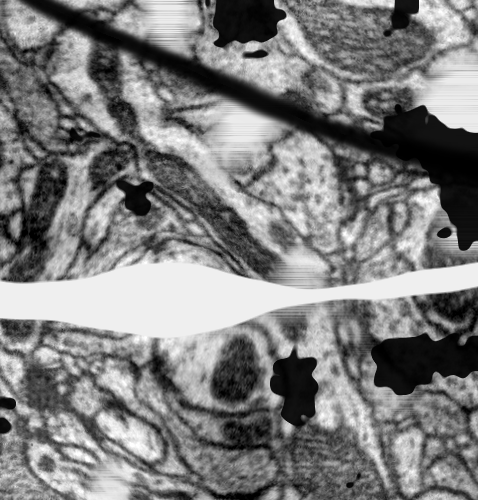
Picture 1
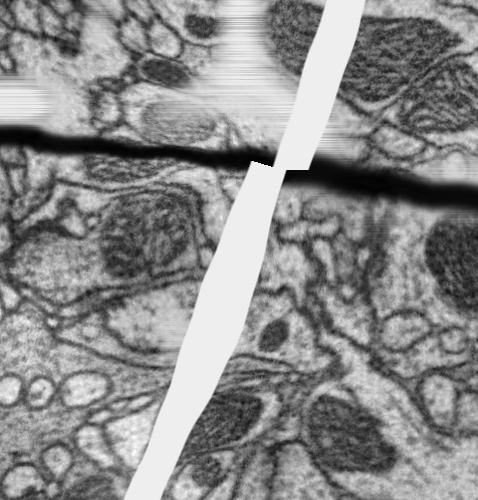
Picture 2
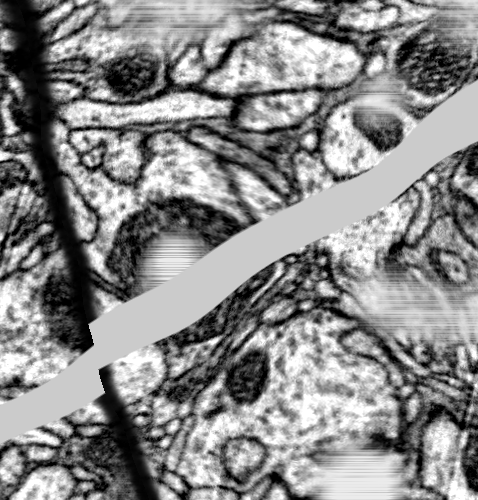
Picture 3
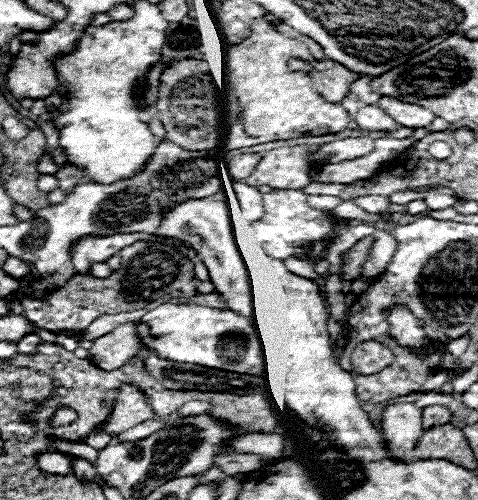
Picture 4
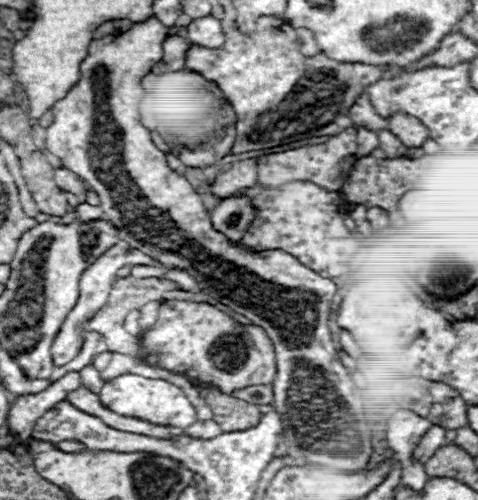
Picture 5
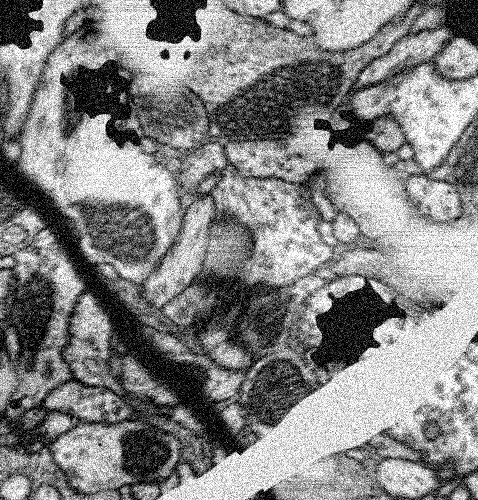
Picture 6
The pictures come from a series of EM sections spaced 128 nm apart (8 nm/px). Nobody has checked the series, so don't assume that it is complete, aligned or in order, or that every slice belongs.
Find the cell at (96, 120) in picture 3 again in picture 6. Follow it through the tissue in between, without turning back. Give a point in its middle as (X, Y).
(410, 51)

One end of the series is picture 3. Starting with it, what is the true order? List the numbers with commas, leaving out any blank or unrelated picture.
3, 6, 5, 1, 4, 2

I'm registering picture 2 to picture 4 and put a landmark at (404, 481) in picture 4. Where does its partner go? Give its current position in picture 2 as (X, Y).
(449, 464)

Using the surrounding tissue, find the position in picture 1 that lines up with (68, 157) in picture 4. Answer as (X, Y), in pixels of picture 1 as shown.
(74, 99)

